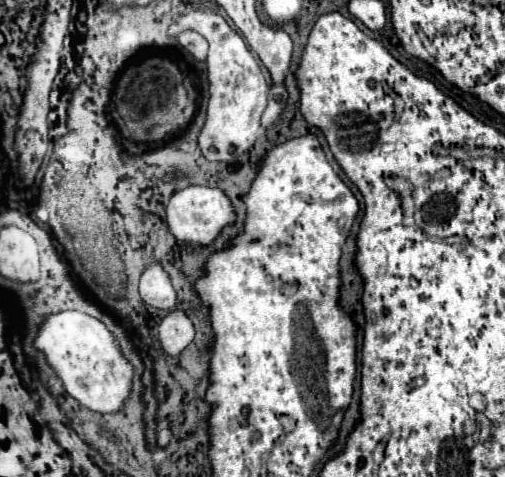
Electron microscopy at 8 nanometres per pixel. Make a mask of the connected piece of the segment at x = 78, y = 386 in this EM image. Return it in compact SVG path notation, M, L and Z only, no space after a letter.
M56 312L40 324L32 346L44 354L46 364L60 378L64 392L94 412L116 412L130 396L132 366L124 360L120 346L108 328L82 312Z

